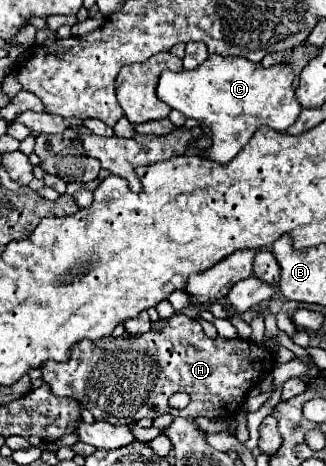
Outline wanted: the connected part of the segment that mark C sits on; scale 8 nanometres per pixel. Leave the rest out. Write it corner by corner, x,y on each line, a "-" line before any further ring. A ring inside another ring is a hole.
210,55
202,65
192,71
164,71
158,81
158,97
178,109
186,117
202,121
212,133
212,145
204,155
218,163
228,163
262,125
276,131
286,131
294,125
302,107
294,97
294,73
290,65
262,67
244,57

